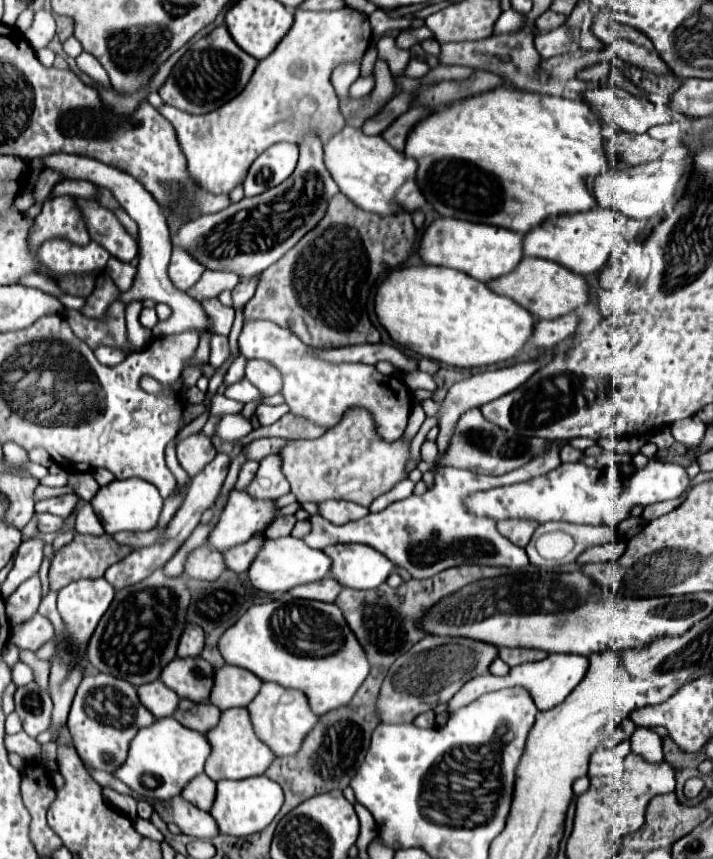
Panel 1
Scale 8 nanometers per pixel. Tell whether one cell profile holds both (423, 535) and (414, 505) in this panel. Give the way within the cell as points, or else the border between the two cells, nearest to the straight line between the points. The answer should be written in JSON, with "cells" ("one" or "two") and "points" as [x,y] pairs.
{"cells":"one","points":[[422,516]]}

